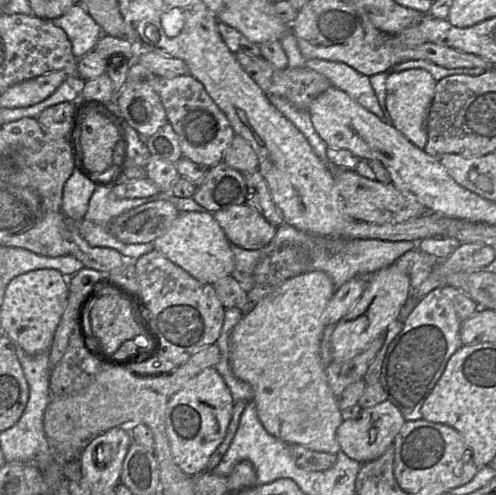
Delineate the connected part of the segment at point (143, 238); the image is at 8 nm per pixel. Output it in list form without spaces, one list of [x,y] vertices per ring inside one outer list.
[[[167,200],[151,201],[113,218],[108,230],[124,243],[153,243],[170,229],[179,213]]]

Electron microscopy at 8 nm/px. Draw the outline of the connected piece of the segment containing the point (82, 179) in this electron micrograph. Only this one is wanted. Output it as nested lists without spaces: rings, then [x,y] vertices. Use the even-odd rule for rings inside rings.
[[[79,168],[74,169],[72,175],[64,185],[62,197],[61,211],[68,220],[72,220],[72,222],[80,222],[84,218],[88,209],[89,200],[96,189],[97,184],[98,183],[94,178],[90,179],[88,175]]]

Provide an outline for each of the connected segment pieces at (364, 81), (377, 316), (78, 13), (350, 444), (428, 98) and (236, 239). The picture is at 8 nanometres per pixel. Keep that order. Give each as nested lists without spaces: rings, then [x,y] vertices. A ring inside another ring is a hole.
[[[312,58],[306,60],[305,66],[324,75],[332,86],[346,92],[361,106],[386,121],[369,76],[359,73],[343,62]]]
[[[395,263],[371,275],[358,302],[336,324],[331,337],[333,361],[342,363],[353,359],[375,339],[384,335],[393,322],[401,319],[401,312],[410,299],[410,278]]]
[[[80,3],[72,6],[64,15],[51,20],[64,30],[72,46],[72,54],[78,60],[95,49],[103,31]]]
[[[388,400],[370,408],[364,408],[358,416],[345,420],[337,429],[340,449],[352,460],[361,464],[379,458],[394,442],[405,423],[401,412]]]
[[[422,68],[388,72],[386,79],[386,108],[392,125],[420,149],[427,143],[427,120],[437,81]]]
[[[247,204],[215,212],[214,218],[230,243],[246,250],[258,250],[266,246],[277,232],[276,227]]]

